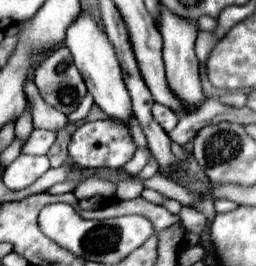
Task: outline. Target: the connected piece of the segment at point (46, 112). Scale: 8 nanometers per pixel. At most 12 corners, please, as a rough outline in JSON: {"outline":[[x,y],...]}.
{"outline":[[26,82],[32,102],[34,128],[62,132],[68,116],[48,106],[34,86]]}

